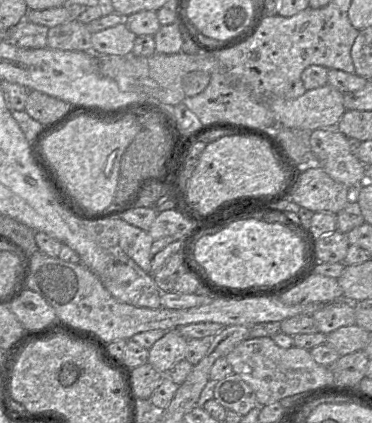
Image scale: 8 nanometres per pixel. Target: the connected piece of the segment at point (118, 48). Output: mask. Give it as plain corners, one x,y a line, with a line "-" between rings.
125,19
122,23
107,28
105,30
93,33
91,35
92,50
99,54
125,56
131,55
136,40
136,35
129,30
125,24

